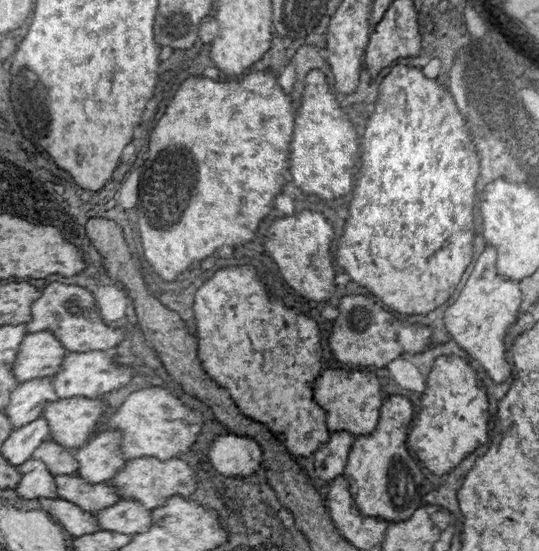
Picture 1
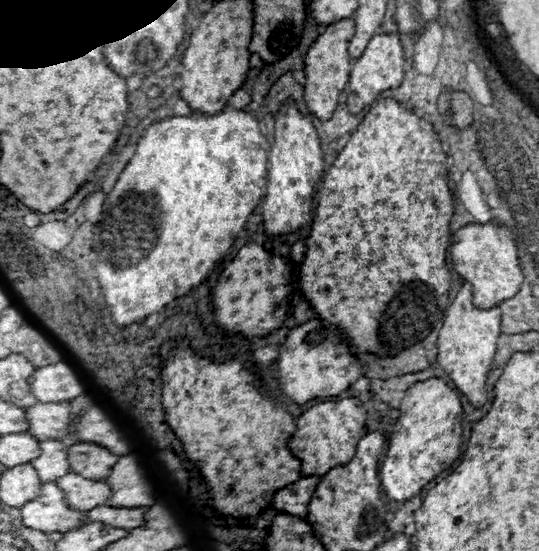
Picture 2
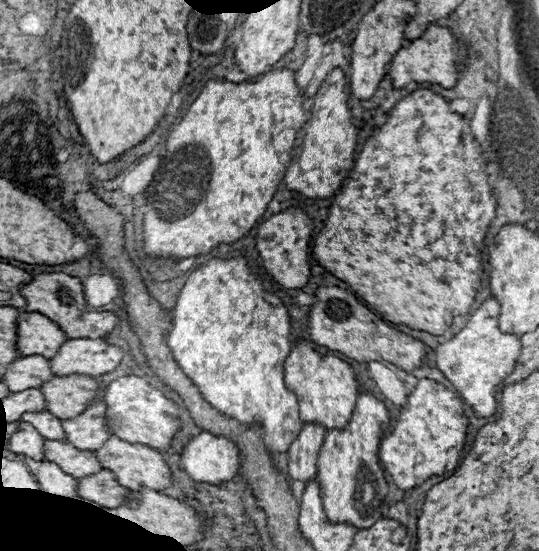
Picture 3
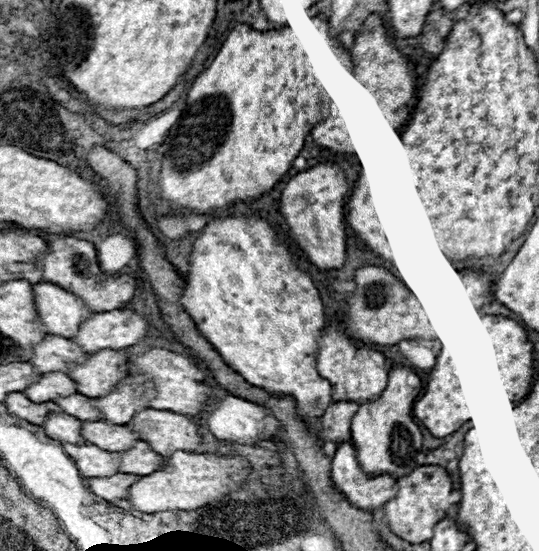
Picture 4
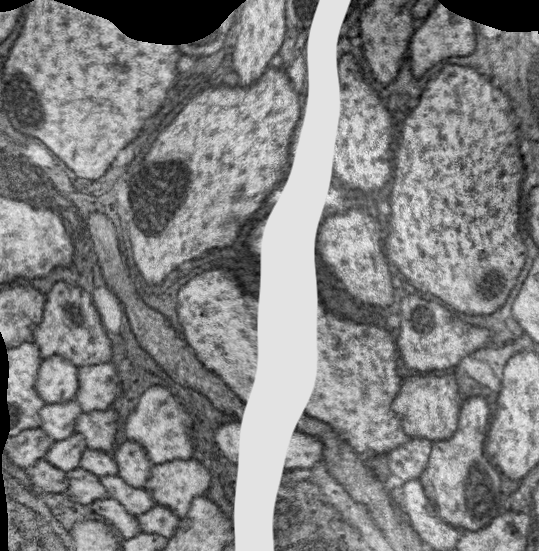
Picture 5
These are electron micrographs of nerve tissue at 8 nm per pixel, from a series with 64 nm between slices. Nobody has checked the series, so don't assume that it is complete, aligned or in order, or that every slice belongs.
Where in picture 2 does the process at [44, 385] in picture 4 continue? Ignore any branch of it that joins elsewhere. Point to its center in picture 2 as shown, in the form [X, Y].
[13, 449]

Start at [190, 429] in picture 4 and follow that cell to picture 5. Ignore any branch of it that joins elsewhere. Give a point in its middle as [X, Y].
[175, 486]

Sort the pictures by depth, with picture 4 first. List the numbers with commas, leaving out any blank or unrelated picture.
4, 3, 1, 5, 2

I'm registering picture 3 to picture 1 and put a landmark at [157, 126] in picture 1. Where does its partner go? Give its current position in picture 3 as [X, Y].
[179, 124]

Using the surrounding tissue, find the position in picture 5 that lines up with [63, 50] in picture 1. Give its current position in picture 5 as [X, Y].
[56, 55]

